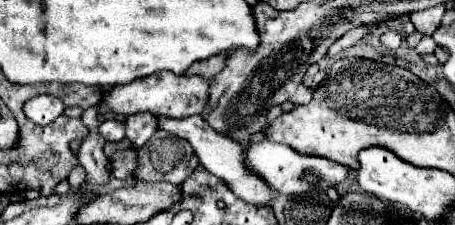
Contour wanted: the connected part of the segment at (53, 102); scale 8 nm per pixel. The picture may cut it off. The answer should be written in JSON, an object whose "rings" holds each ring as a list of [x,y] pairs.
{"rings":[[[38,95],[30,101],[26,101],[26,105],[24,105],[26,117],[38,125],[52,123],[56,117],[60,117],[64,113],[64,109],[66,109],[66,105],[54,95]]]}

